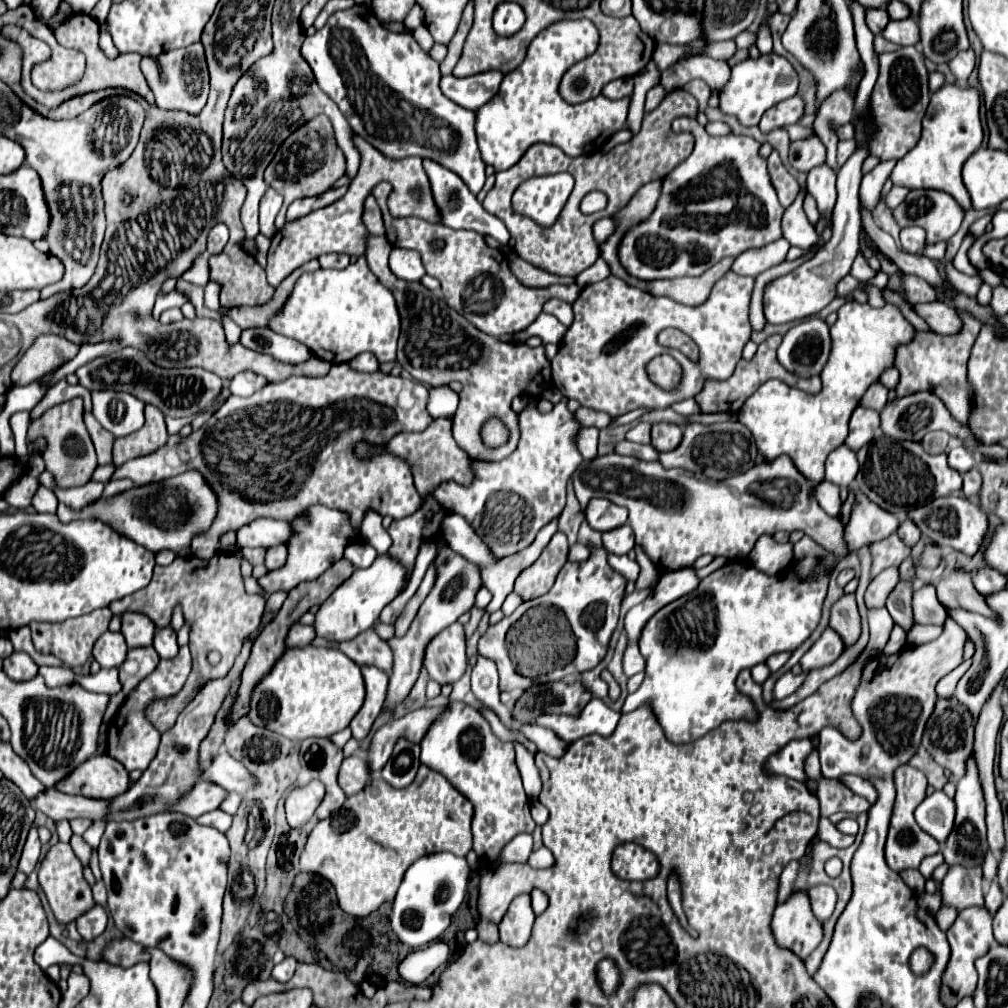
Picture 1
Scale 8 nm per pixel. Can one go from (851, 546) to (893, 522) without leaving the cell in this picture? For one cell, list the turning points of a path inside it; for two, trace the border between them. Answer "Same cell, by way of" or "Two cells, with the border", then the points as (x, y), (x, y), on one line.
Same cell, by way of (872, 537)

